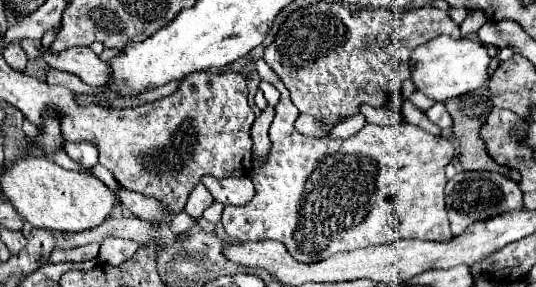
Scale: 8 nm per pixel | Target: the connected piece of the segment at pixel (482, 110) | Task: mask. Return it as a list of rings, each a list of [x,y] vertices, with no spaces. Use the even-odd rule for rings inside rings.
[[[480,88],[478,92],[464,94],[464,96],[456,96],[456,100],[446,100],[444,106],[446,106],[448,114],[450,114],[452,120],[454,120],[452,130],[454,130],[456,140],[460,142],[460,156],[458,156],[458,160],[460,160],[462,168],[464,168],[464,170],[496,170],[496,172],[502,172],[504,176],[508,176],[508,178],[512,178],[512,180],[518,182],[518,180],[520,180],[520,174],[518,174],[516,170],[508,170],[508,168],[496,164],[496,162],[486,154],[484,142],[482,142],[482,138],[480,138],[480,134],[478,134],[480,126],[486,122],[488,114],[490,114],[490,110],[492,110],[490,92],[488,92],[486,88]]]

